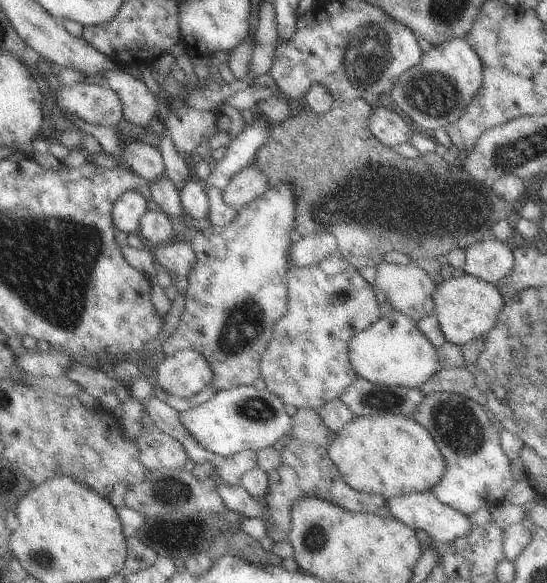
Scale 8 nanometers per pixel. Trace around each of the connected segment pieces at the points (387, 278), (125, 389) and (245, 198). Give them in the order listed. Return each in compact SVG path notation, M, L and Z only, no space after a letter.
M382 262L377 268L375 287L384 292L386 300L394 310L406 314L416 322L435 313L433 295L437 292L437 285L434 283L434 276L426 273L416 262L412 264Z
M76 363L65 374L71 382L79 385L92 399L100 401L109 391L113 391L120 401L124 402L131 396L131 388L116 380L108 378L105 367L92 369Z
M255 166L245 167L230 183L221 195L224 203L234 209L244 209L250 202L267 192L269 185L264 173Z

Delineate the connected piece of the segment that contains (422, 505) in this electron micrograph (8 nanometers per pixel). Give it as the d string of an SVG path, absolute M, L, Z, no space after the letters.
M430 491L383 500L383 503L389 507L393 519L397 519L416 531L424 530L434 539L435 543L453 542L455 539L467 536L473 530L472 518L439 502Z

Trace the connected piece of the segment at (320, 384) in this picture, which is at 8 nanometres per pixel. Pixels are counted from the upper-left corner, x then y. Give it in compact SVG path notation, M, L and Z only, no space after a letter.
M337 253L331 255L330 257L324 258L317 264L312 264L308 267L292 267L287 271L287 284L288 312L286 312L286 314L284 314L284 316L282 316L282 318L280 318L280 320L274 324L274 330L272 332L268 347L266 348L266 351L264 352L264 355L261 359L260 376L266 382L266 389L269 392L272 392L274 395L277 395L284 405L293 405L297 409L310 408L311 410L314 410L316 413L318 413L319 409L322 409L326 402L329 402L333 399L339 399L339 397L343 394L343 390L349 388L350 384L353 384L354 380L358 378L357 373L354 371L354 368L352 368L349 360L350 340L352 340L352 338L357 336L360 332L366 330L366 328L372 326L372 324L377 322L382 317L382 315L379 313L380 308L375 300L375 288L371 288L371 285L369 285L369 283L364 280L362 274L360 274L360 272L351 264L348 259L344 259Z

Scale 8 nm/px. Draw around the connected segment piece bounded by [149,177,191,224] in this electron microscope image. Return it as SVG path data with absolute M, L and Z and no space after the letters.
M166 177L149 184L151 198L160 205L162 213L166 214L170 221L189 222L189 217L184 213L178 187Z

